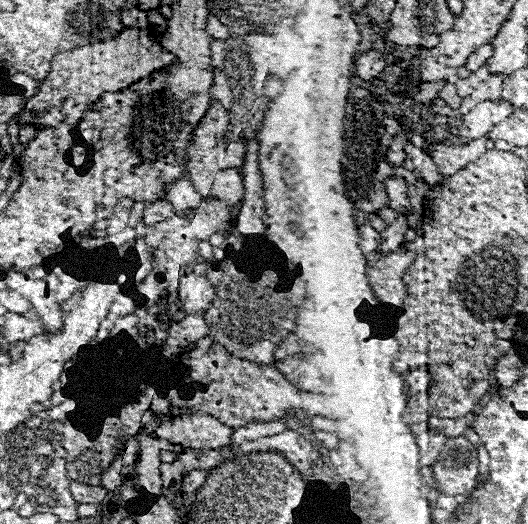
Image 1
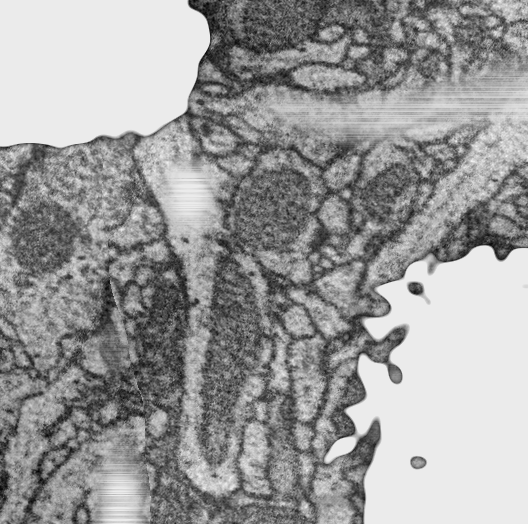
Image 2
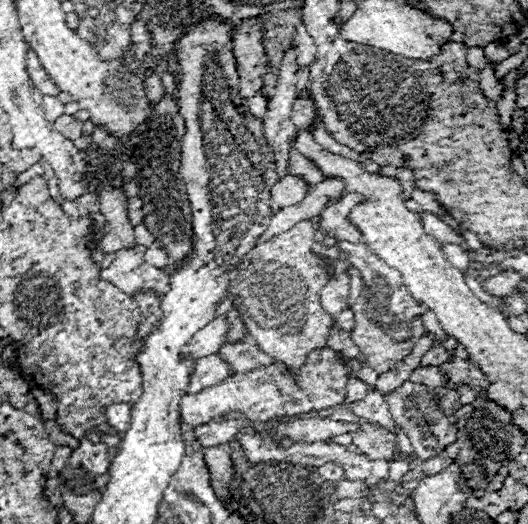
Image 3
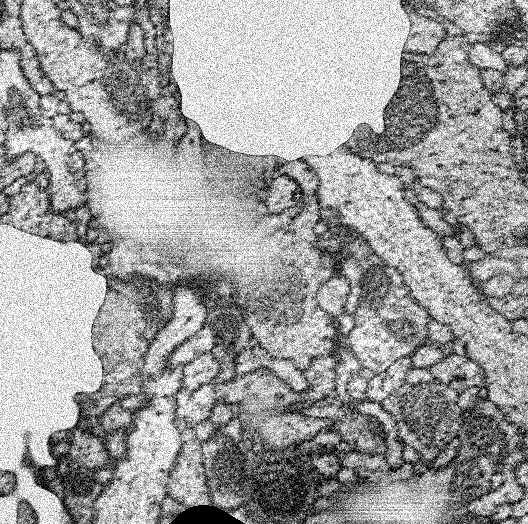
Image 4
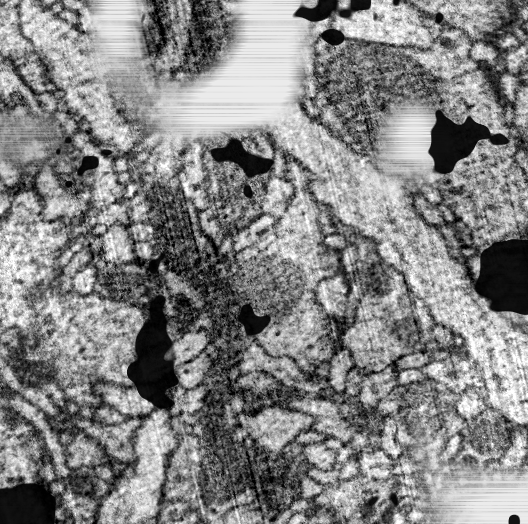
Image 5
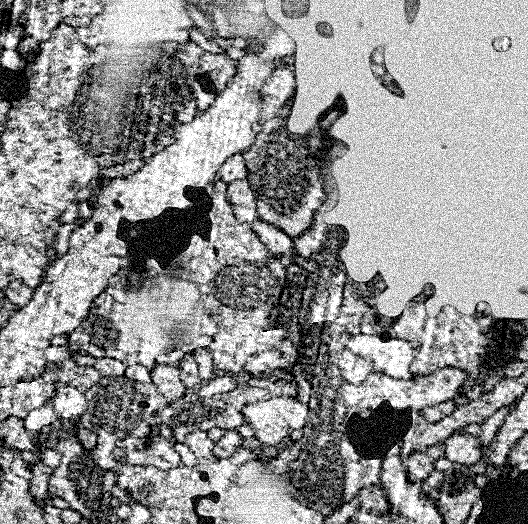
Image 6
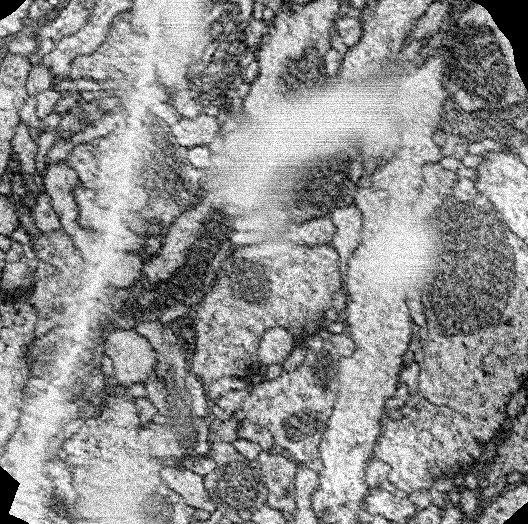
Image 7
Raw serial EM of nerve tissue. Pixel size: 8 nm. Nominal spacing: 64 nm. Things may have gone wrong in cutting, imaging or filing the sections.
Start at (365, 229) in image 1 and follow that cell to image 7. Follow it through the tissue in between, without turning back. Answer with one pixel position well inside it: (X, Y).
(198, 156)

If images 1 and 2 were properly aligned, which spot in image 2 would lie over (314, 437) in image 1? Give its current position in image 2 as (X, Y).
(216, 72)

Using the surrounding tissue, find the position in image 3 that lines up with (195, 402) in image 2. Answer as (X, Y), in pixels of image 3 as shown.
(195, 109)

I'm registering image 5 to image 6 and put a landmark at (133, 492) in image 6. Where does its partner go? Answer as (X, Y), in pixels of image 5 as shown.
(408, 496)

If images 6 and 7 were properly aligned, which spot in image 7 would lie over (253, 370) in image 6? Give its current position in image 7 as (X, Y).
(186, 357)

